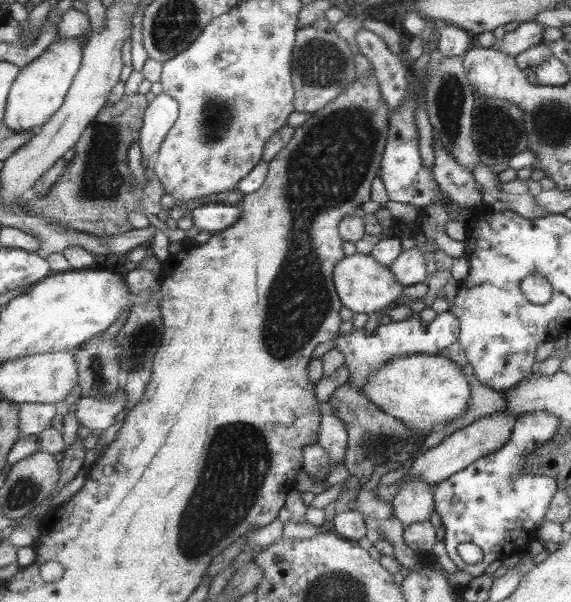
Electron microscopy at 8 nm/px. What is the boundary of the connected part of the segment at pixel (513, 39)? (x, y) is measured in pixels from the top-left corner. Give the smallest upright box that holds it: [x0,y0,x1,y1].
[492,20,543,56]

